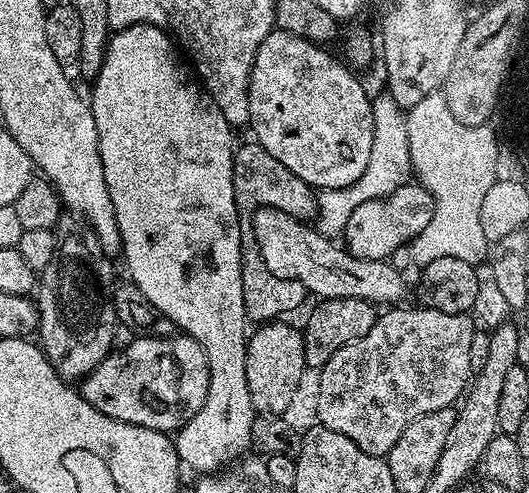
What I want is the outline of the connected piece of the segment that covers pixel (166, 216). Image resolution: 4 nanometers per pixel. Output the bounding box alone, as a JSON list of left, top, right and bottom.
[89,23,257,473]

